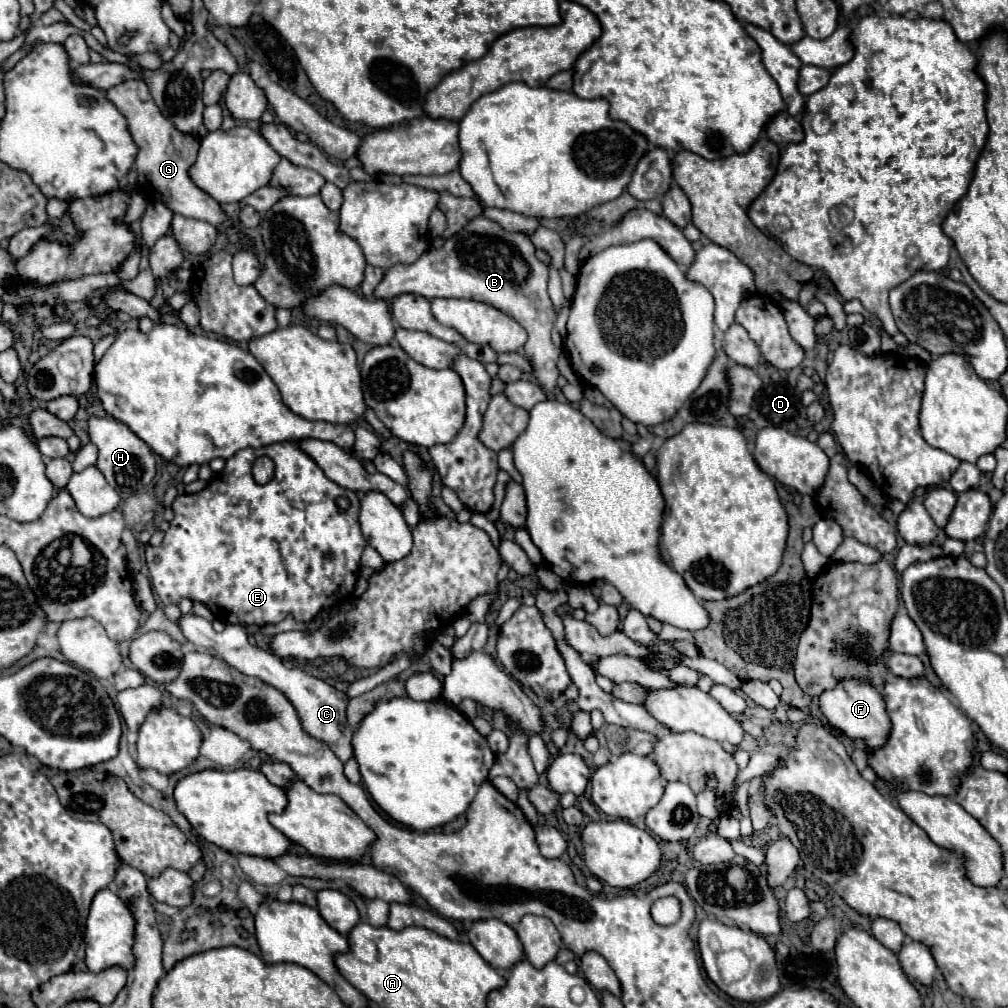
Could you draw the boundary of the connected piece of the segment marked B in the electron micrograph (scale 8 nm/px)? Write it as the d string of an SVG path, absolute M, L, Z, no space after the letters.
M483 216L469 220L455 236L445 240L441 248L431 248L419 256L413 264L397 264L385 272L383 282L377 286L377 298L393 298L405 292L419 294L427 300L431 298L469 298L479 300L501 312L507 312L515 318L527 332L525 356L533 366L537 382L551 396L551 390L557 386L559 370L557 360L561 348L551 340L551 328L555 322L555 312L551 298L547 294L549 268L535 256L535 244L523 232L507 232L497 222L491 222Z

